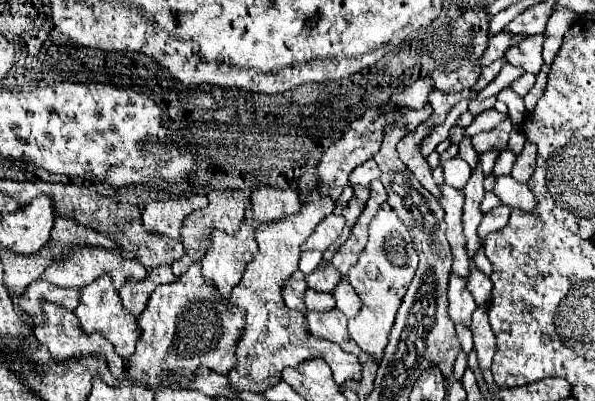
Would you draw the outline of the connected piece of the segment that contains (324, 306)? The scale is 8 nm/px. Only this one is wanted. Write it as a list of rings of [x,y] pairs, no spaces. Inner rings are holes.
[[[313,288],[305,290],[305,306],[309,310],[329,310],[335,306],[335,298],[329,292],[317,292]]]

